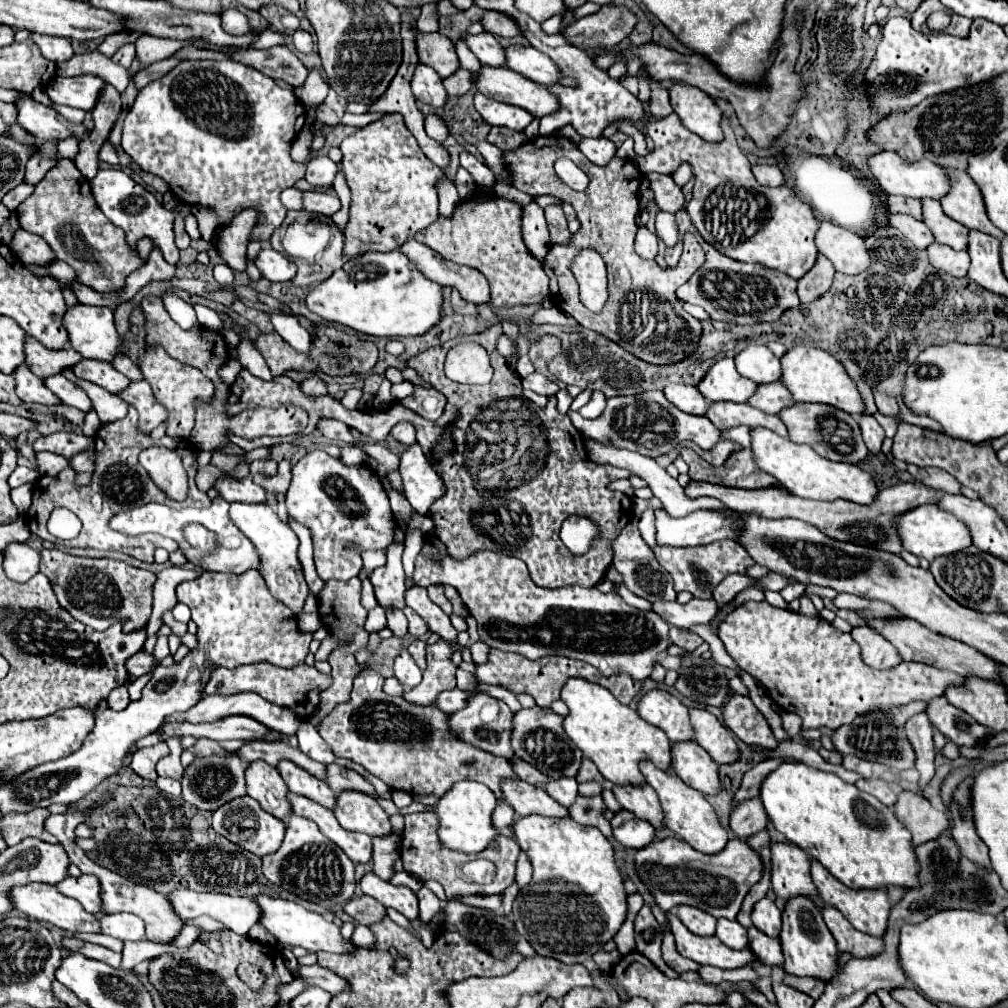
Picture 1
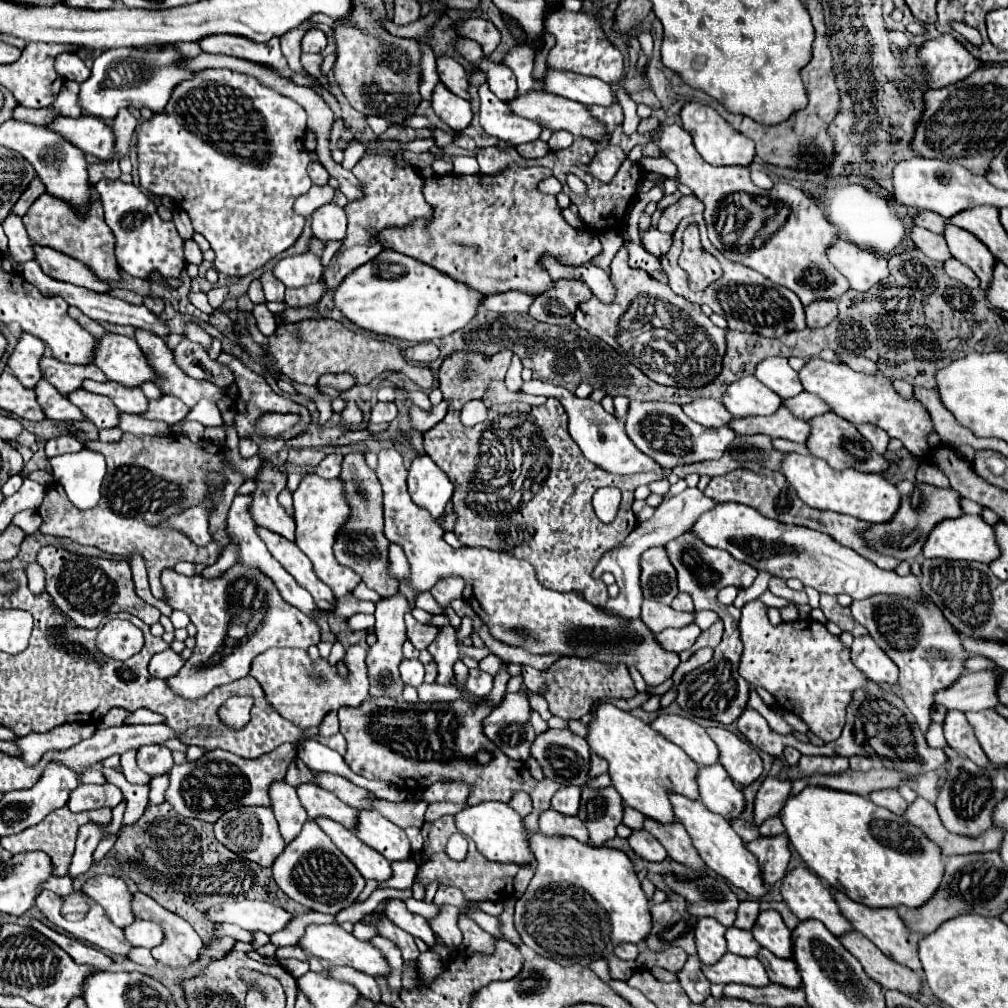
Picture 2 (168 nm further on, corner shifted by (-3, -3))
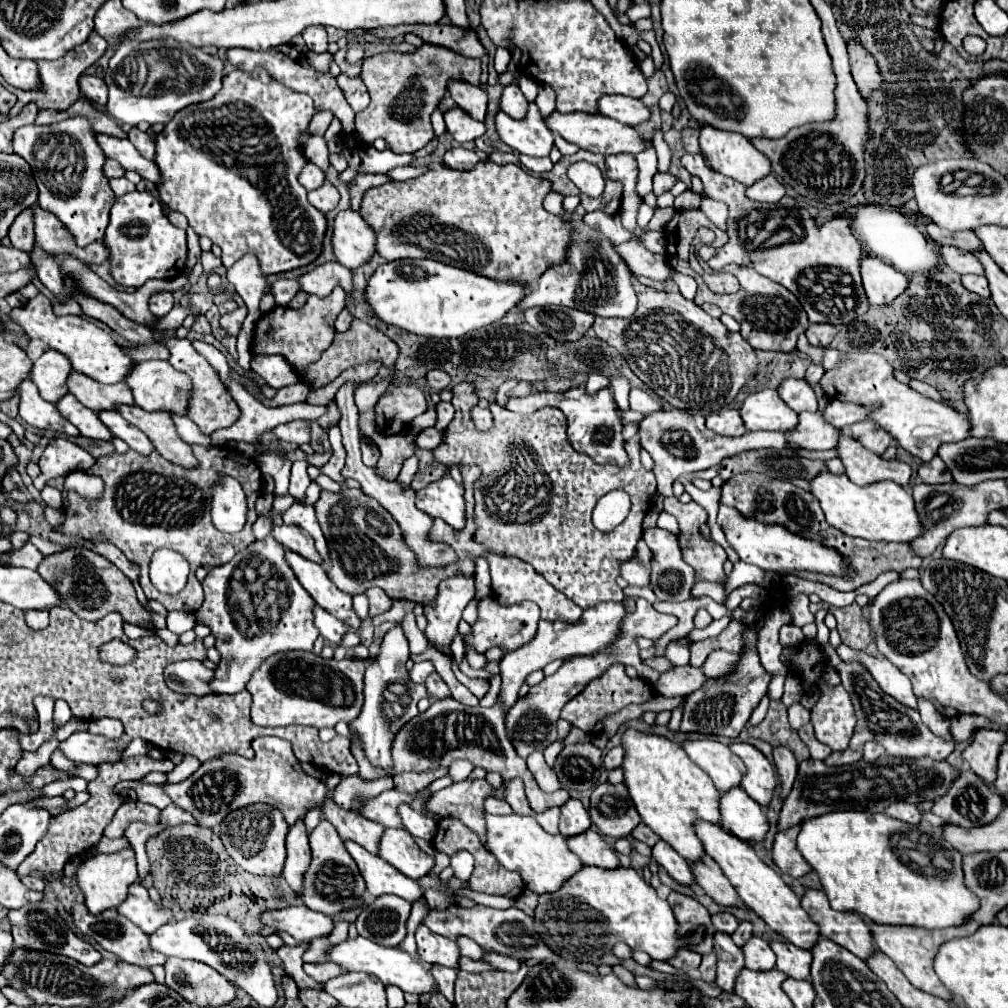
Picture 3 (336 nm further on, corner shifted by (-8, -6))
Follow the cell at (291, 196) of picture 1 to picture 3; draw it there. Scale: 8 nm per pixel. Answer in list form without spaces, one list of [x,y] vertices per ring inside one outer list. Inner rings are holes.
[[[326,181],[320,189],[308,191],[308,201],[310,201],[310,205],[314,205],[318,211],[328,213],[328,211],[332,211],[332,209],[338,205],[340,193],[338,193],[338,189],[336,189],[332,183]]]

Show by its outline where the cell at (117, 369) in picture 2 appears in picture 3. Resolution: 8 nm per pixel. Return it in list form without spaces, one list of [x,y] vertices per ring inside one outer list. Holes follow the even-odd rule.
[[[150,359],[134,363],[124,379],[134,395],[134,403],[146,411],[174,411],[184,415],[188,393],[190,393],[190,379],[186,379],[184,373],[176,371],[168,361]]]

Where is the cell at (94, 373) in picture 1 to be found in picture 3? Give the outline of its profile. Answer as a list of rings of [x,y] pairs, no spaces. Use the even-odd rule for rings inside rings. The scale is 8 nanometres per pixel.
[[[118,405],[116,411],[126,421],[130,421],[132,425],[136,425],[140,431],[146,433],[148,439],[158,449],[158,453],[162,453],[162,457],[166,457],[168,461],[174,461],[182,467],[194,467],[196,465],[192,449],[188,447],[188,443],[184,443],[178,437],[174,423],[172,423],[168,413],[164,413],[164,411],[144,411],[138,405]]]

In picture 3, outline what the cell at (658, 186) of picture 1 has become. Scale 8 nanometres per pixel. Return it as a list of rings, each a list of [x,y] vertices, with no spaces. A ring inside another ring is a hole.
[[[702,199],[700,211],[702,211],[714,225],[718,225],[720,229],[726,229],[726,217],[728,217],[726,205],[722,205],[722,203],[714,201],[714,199]]]

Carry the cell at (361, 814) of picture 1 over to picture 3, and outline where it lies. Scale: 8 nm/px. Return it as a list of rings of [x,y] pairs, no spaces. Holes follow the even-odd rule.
[[[384,829],[378,843],[378,855],[410,879],[428,875],[434,865],[434,857],[426,855],[406,829]]]

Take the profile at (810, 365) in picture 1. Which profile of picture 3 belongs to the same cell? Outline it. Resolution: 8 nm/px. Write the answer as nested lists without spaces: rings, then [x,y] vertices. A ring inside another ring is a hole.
[[[874,353],[866,357],[850,357],[844,365],[826,371],[818,385],[822,393],[830,399],[850,401],[868,409],[870,421],[888,431],[898,441],[898,445],[902,445],[906,451],[910,451],[914,457],[920,457],[922,461],[930,461],[942,443],[962,441],[970,435],[970,421],[966,413],[960,413],[946,403],[932,401],[916,393],[912,387],[900,383],[894,377],[892,365]]]

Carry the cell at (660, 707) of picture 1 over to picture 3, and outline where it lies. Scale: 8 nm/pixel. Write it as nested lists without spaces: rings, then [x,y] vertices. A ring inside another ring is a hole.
[[[696,737],[686,739],[682,747],[688,753],[688,757],[710,775],[718,791],[740,785],[742,773],[746,771],[744,763],[734,753],[730,753],[730,749],[724,743],[710,737]]]

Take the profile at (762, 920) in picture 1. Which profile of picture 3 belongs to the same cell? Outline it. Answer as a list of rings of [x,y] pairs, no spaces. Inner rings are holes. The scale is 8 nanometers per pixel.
[[[770,941],[770,947],[778,957],[776,967],[780,971],[784,971],[788,977],[794,979],[810,977],[810,951],[800,949],[788,941]]]

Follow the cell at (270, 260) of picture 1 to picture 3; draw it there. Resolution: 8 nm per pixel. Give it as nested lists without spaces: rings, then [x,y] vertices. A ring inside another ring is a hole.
[[[328,261],[324,265],[318,265],[312,271],[300,275],[298,283],[300,283],[302,291],[314,293],[318,297],[330,295],[330,291],[336,285],[342,285],[346,289],[346,293],[348,293],[352,289],[352,271],[338,265],[336,261]]]

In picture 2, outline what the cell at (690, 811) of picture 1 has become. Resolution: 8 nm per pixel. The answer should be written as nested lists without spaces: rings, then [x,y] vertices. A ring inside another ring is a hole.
[[[673,794],[671,796],[671,804],[673,804],[677,820],[689,832],[689,836],[691,836],[691,840],[693,840],[699,856],[705,860],[705,864],[707,864],[709,870],[713,870],[715,874],[723,876],[727,882],[731,882],[735,888],[741,888],[743,892],[747,892],[755,900],[761,900],[765,894],[769,894],[769,888],[767,888],[767,884],[761,878],[761,870],[759,870],[757,858],[745,848],[743,840],[735,834],[735,830],[731,828],[729,820],[725,820],[723,816],[717,816],[717,814],[709,812],[703,806],[701,800],[689,800],[685,796]]]

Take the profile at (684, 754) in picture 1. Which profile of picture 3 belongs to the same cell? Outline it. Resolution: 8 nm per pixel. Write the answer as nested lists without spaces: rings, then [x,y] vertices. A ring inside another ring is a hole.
[[[738,785],[720,793],[720,819],[726,831],[748,843],[762,841],[768,831],[762,807]]]

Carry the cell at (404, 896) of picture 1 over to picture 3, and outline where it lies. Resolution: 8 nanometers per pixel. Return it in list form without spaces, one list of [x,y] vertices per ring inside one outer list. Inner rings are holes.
[[[424,923],[416,927],[416,943],[418,943],[418,957],[428,965],[446,965],[446,967],[458,967],[460,951],[456,943],[448,937],[442,937],[438,933],[432,933]]]

